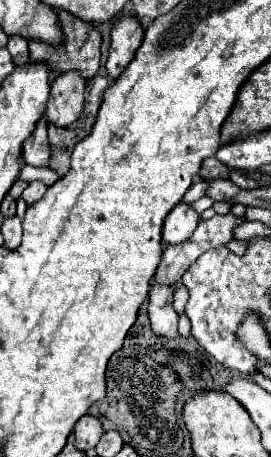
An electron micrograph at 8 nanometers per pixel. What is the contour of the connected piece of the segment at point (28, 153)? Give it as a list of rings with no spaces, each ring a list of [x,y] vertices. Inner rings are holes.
[[[43,117],[41,123],[37,123],[37,131],[27,139],[23,147],[23,161],[33,167],[49,167],[51,159],[51,147],[47,143],[47,119]]]

